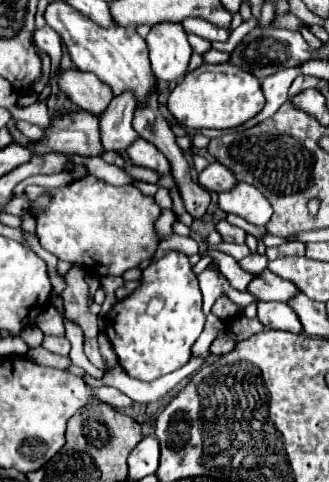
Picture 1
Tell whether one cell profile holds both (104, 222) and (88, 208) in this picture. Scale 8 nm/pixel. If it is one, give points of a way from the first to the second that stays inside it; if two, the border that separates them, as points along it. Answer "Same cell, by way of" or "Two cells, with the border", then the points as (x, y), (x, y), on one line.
Same cell, by way of (97, 213)

